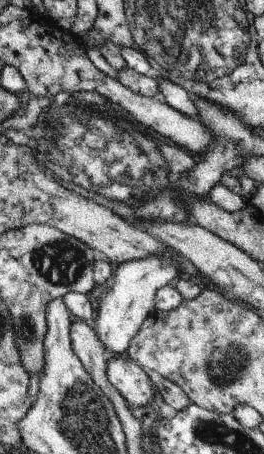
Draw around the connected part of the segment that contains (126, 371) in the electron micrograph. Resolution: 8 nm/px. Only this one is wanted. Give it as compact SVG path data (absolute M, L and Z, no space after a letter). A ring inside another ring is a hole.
M112 357L112 359L106 363L105 373L108 382L118 391L118 394L130 407L144 407L153 401L156 389L150 382L148 375L127 357L124 359L122 359L122 357Z

